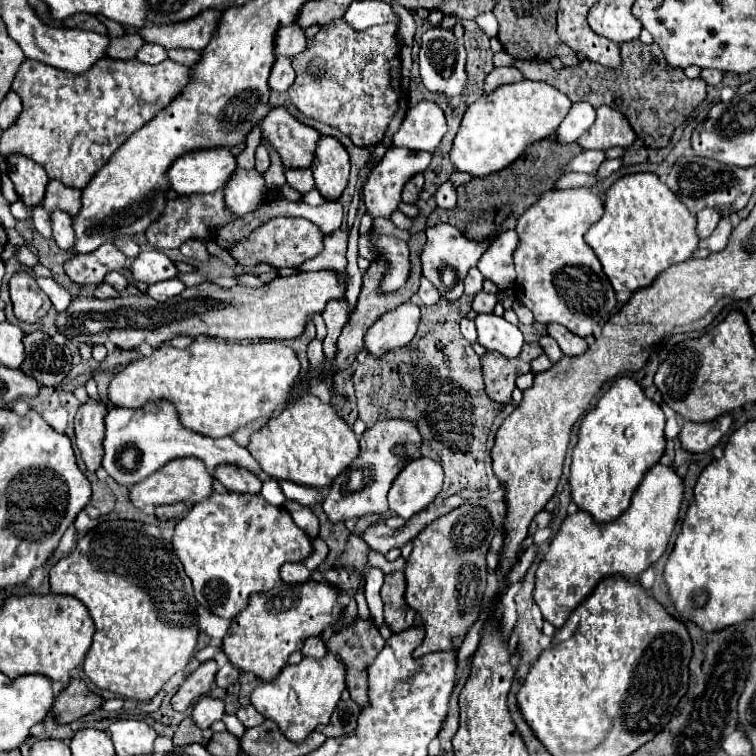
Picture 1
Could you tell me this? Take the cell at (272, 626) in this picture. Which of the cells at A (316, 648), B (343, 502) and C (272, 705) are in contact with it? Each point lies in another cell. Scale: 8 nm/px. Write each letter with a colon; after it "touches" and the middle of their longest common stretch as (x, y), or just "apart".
A: touches (306, 639)
B: apart
C: touches (276, 676)

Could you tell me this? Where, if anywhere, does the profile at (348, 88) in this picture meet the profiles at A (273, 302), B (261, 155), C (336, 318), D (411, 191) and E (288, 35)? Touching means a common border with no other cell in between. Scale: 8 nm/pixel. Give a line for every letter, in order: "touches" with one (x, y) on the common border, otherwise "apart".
A: apart
B: apart
C: apart
D: apart
E: touches (302, 50)

